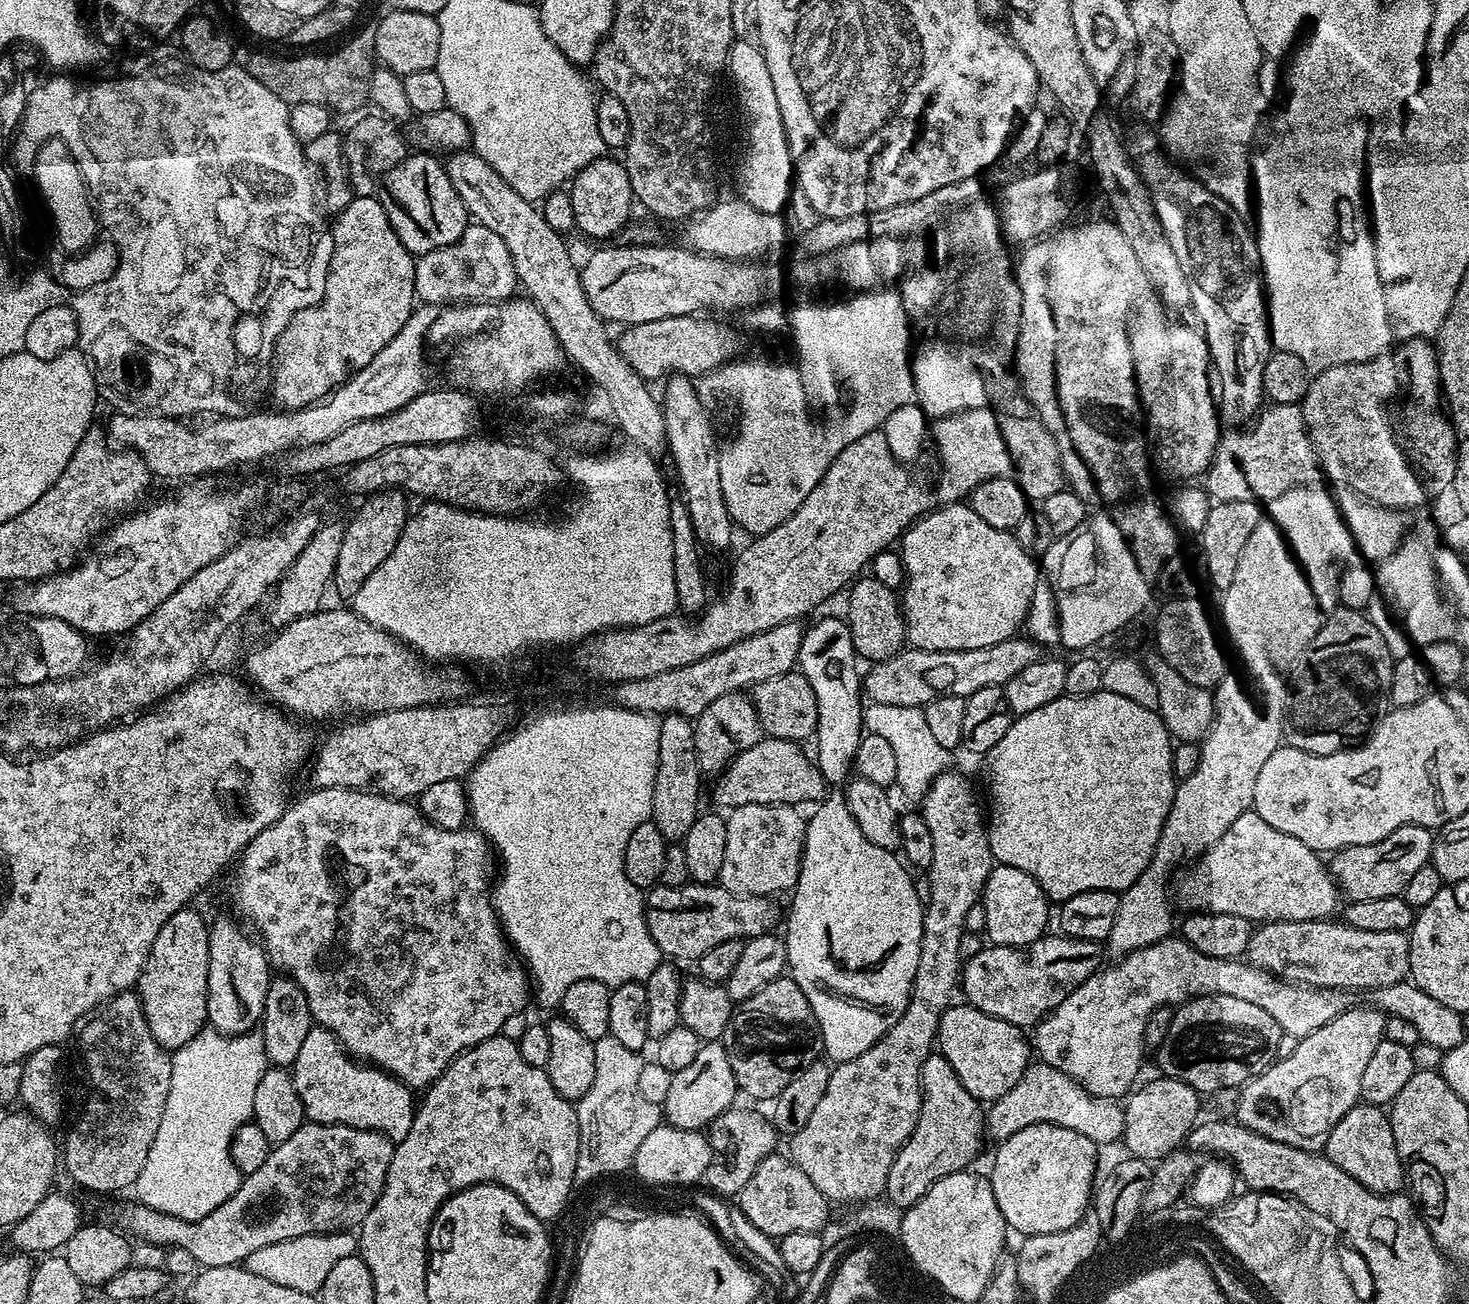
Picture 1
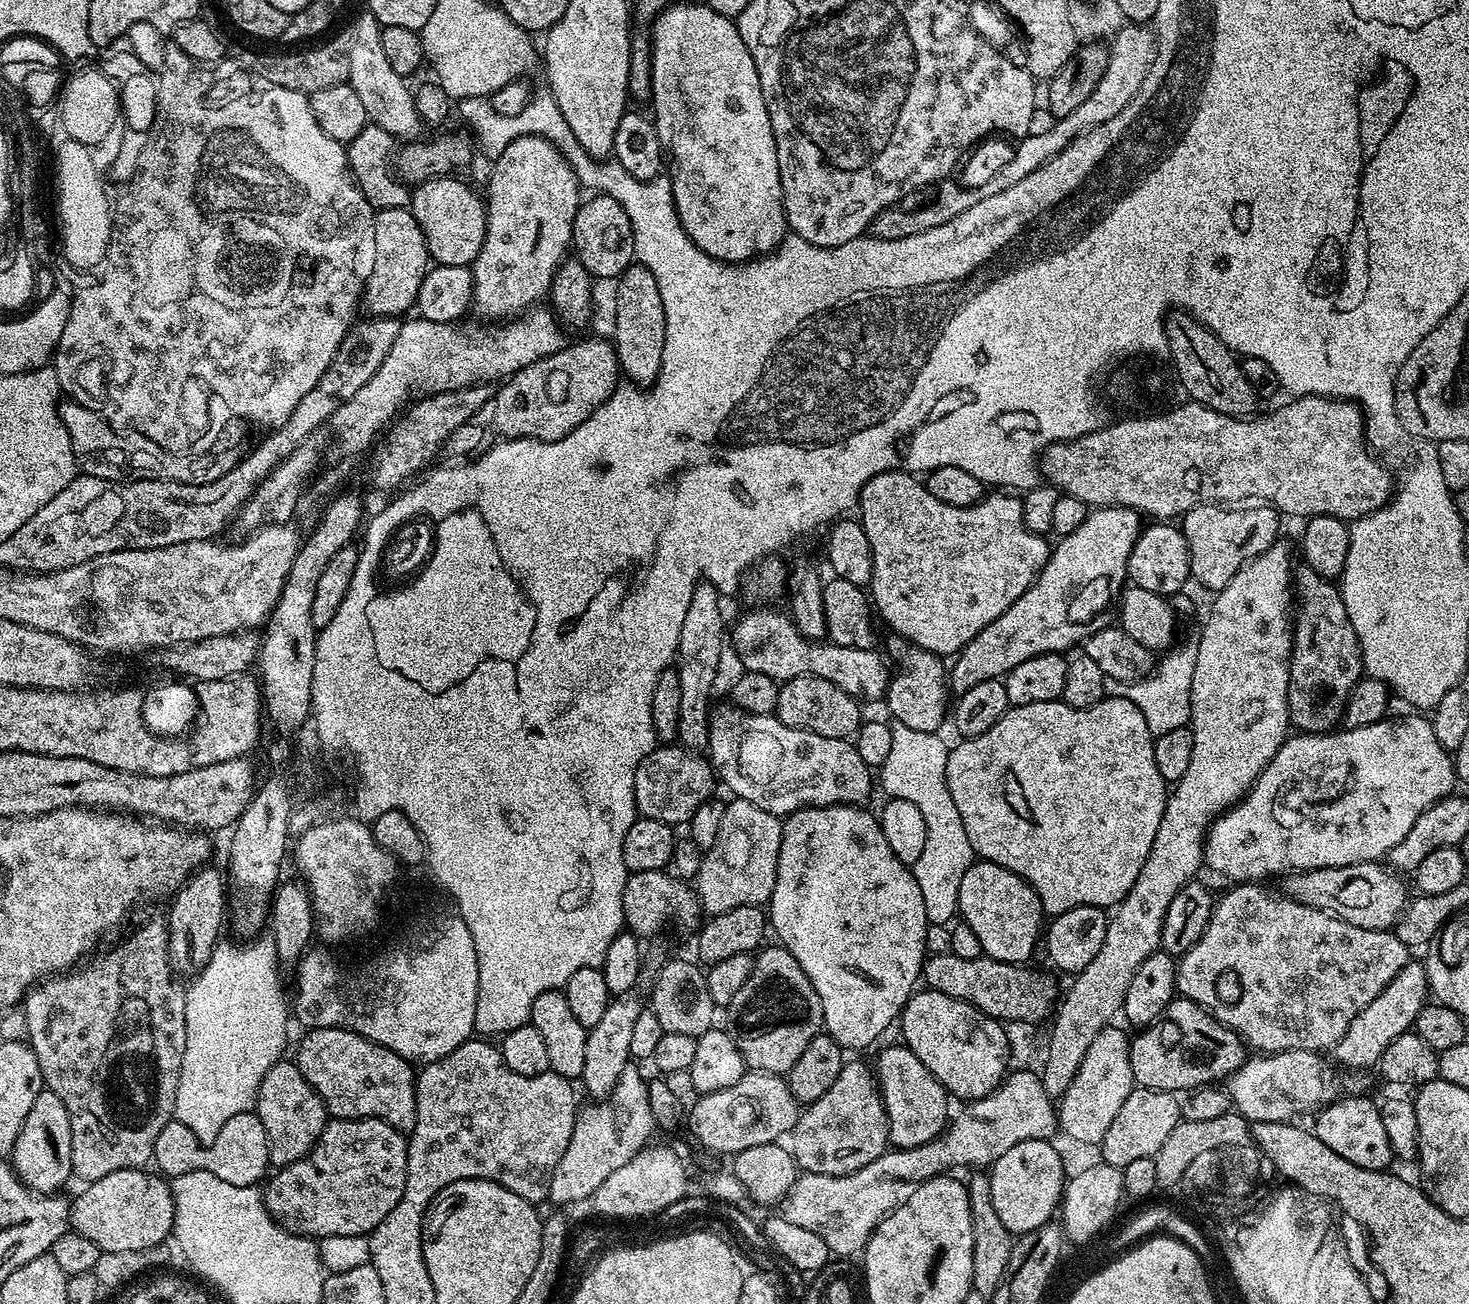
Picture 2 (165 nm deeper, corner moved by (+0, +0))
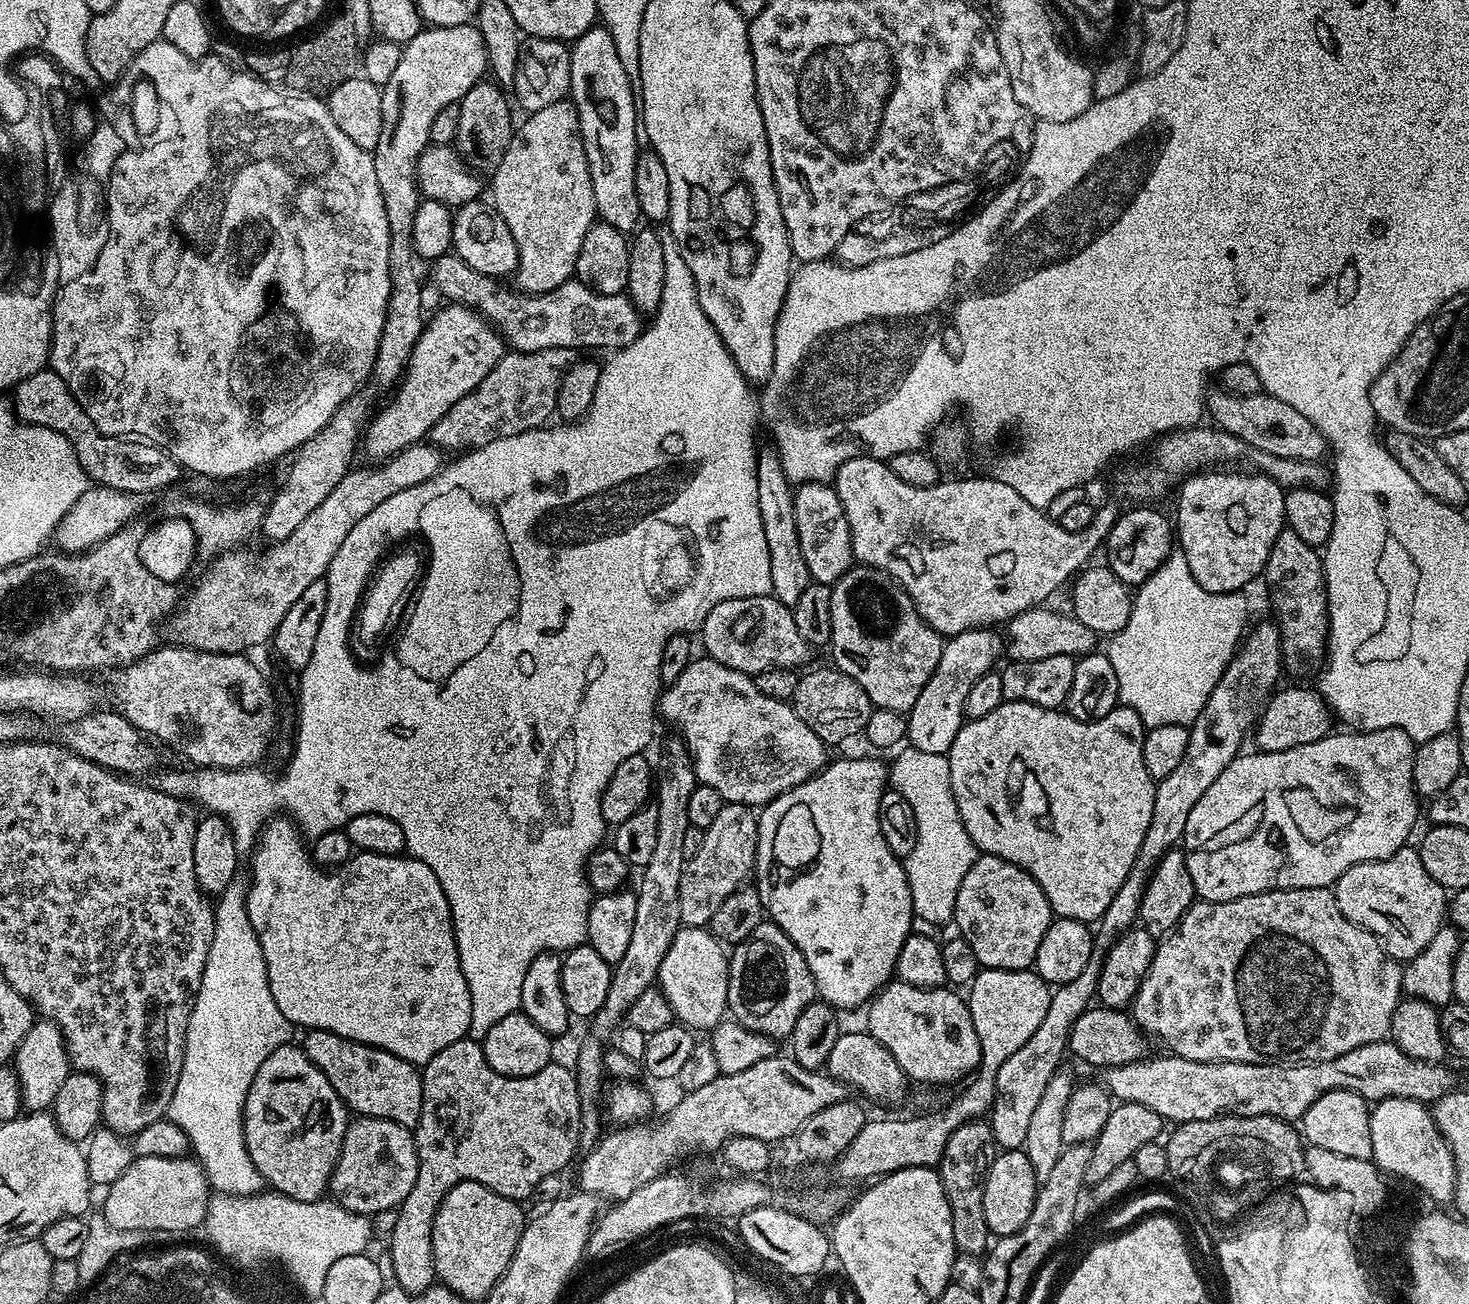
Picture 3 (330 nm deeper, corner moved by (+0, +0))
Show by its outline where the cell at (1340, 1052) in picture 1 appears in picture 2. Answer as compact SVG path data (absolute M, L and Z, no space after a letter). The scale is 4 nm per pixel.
M1409 962L1392 979L1390 986L1386 986L1386 990L1382 990L1382 994L1378 994L1378 998L1374 998L1374 1002L1370 1002L1370 1006L1366 1006L1358 1014L1358 1018L1354 1018L1354 1022L1350 1022L1346 1034L1342 1034L1342 1038L1335 1044L1334 1054L1348 1068L1379 1065L1386 1046L1390 1046L1394 1038L1398 1038L1415 1025L1418 1010L1422 1010L1429 996L1428 975L1423 963Z

